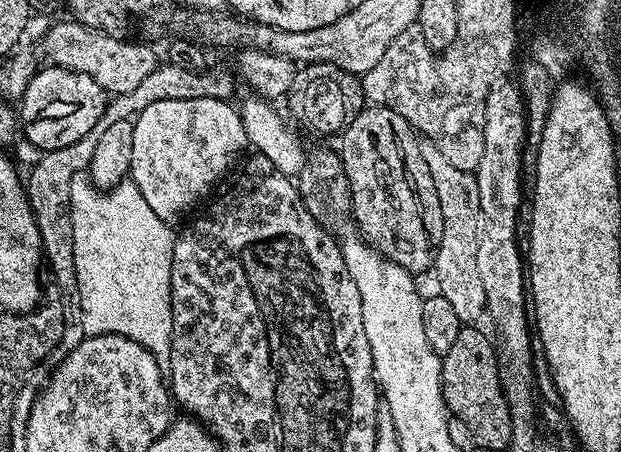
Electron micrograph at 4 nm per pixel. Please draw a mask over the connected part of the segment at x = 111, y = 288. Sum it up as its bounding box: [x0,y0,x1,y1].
[70,172,175,363]

